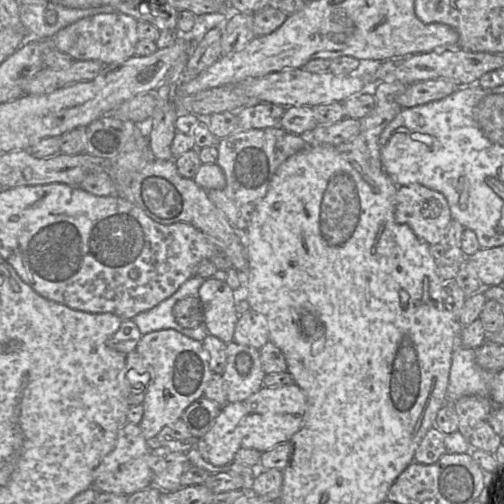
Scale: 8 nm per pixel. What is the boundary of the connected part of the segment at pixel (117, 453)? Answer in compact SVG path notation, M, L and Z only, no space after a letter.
M126 423L118 432L113 450L107 454L94 471L93 484L97 492L129 496L152 485L152 471L149 466L151 443L147 441L139 425Z

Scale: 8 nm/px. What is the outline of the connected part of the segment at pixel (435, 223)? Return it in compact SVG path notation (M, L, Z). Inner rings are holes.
M421 184L400 186L394 205L395 221L406 224L429 245L441 243L452 220L444 195Z

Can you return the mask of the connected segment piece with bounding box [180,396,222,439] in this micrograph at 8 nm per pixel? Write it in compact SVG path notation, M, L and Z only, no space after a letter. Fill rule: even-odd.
M202 396L186 408L180 419L185 423L191 435L199 439L210 430L221 407Z

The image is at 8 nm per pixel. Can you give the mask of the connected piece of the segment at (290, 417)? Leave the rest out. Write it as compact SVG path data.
M295 383L260 388L242 402L245 415L240 422L240 444L242 448L255 449L260 453L273 447L289 443L292 436L301 428L307 409L306 395Z

